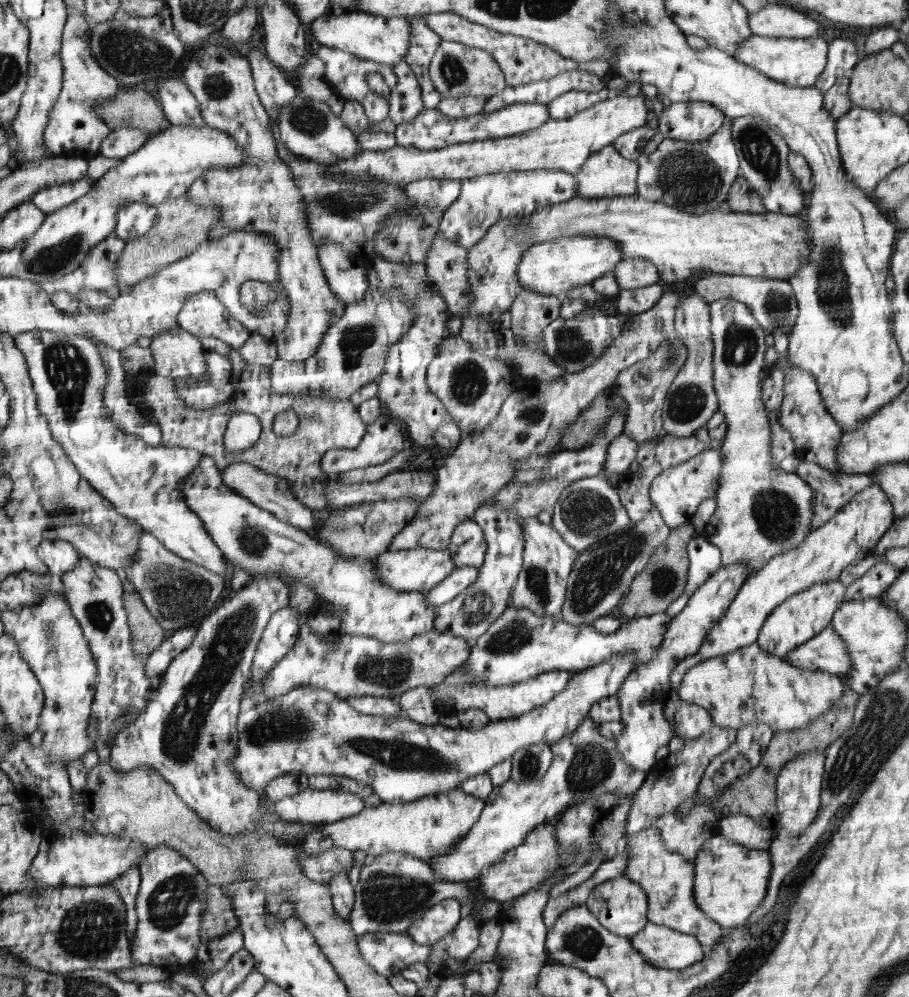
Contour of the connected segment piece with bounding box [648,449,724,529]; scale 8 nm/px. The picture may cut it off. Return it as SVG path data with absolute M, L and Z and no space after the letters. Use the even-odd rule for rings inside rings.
M708 449L692 456L684 464L664 468L652 480L648 489L649 497L668 527L673 529L682 524L691 523L691 518L696 514L700 504L707 498L715 498L722 462L724 457L720 449Z

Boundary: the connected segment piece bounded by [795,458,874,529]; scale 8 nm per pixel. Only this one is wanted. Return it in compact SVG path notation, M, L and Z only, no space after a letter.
M803 459L795 473L805 480L813 490L812 529L826 524L858 492L874 484L872 472L866 474L832 473L819 464Z

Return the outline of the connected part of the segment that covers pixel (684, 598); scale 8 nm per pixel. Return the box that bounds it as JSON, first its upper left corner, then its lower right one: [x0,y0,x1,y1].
[665,536,722,618]

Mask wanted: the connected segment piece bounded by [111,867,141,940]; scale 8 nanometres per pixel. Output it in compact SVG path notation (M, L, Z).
M132 867L124 872L122 876L116 878L111 883L111 888L119 893L120 899L124 900L124 907L127 913L127 937L128 940L134 937L137 928L137 913L135 910L137 893L141 884L141 873L139 867Z

